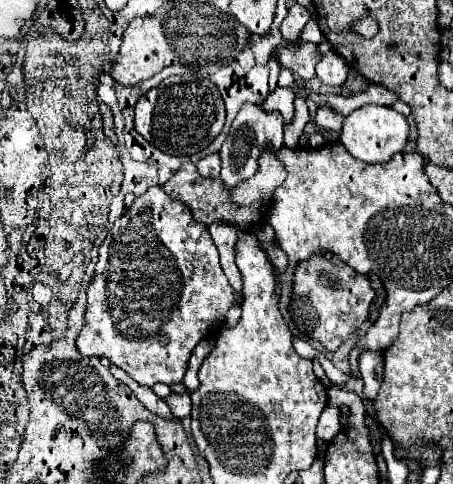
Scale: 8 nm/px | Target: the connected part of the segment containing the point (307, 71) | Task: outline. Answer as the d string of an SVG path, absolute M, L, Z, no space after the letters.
M296 41L290 45L296 45L296 49L286 47L286 45L278 45L274 49L274 57L280 61L280 65L298 73L302 79L312 79L314 67L320 61L320 53L316 51L316 45L314 43L302 43L302 41Z

